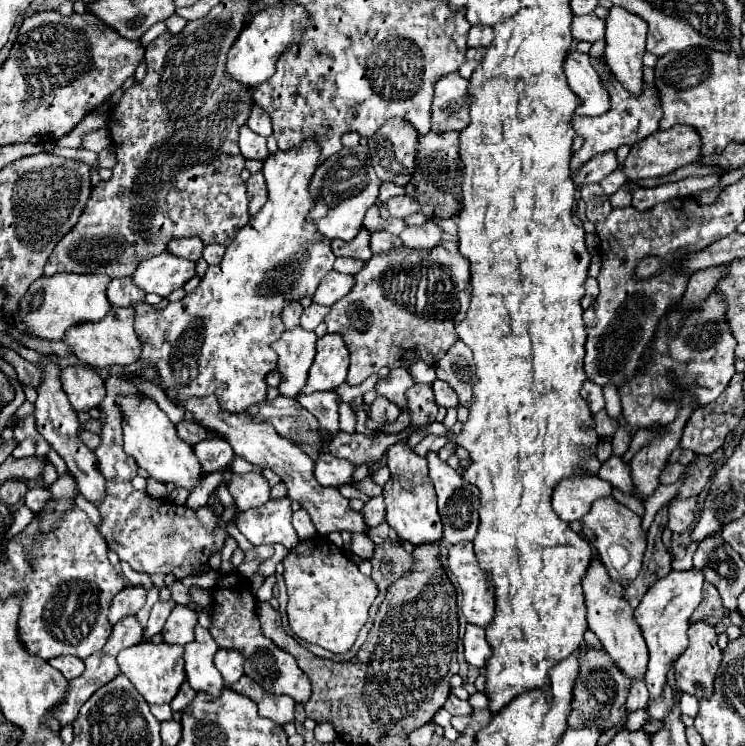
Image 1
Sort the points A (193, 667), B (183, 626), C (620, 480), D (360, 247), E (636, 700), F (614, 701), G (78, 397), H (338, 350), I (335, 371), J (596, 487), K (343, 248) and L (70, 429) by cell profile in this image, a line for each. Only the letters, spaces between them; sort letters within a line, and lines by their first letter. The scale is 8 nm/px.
A
B
C
D K
E
F
G
H I
J
L

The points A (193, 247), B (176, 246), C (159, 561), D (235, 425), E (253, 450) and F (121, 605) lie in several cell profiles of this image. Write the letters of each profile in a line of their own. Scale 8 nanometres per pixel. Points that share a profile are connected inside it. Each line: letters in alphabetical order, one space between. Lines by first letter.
A B
C
D E
F

